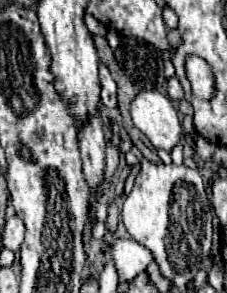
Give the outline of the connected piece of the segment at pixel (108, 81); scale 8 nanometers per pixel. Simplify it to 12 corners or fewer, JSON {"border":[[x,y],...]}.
{"border":[[100,64],[100,94],[102,104],[116,106],[116,82],[110,70]]}

